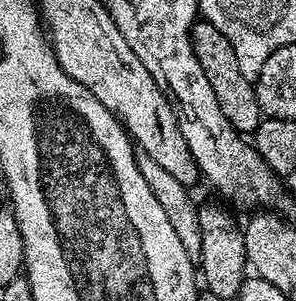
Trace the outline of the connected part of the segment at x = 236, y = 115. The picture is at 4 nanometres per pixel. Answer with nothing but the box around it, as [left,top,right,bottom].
[192,20,262,136]

